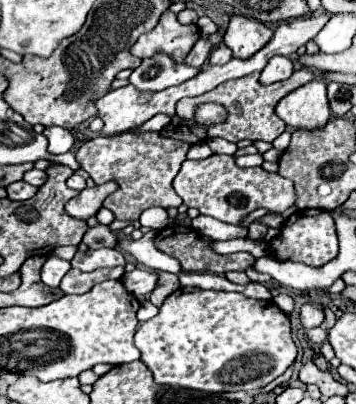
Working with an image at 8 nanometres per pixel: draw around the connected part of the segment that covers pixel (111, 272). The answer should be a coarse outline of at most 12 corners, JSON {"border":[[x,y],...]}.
{"border":[[124,267],[82,273],[70,269],[60,283],[64,293],[86,293],[96,283],[120,279]]}

